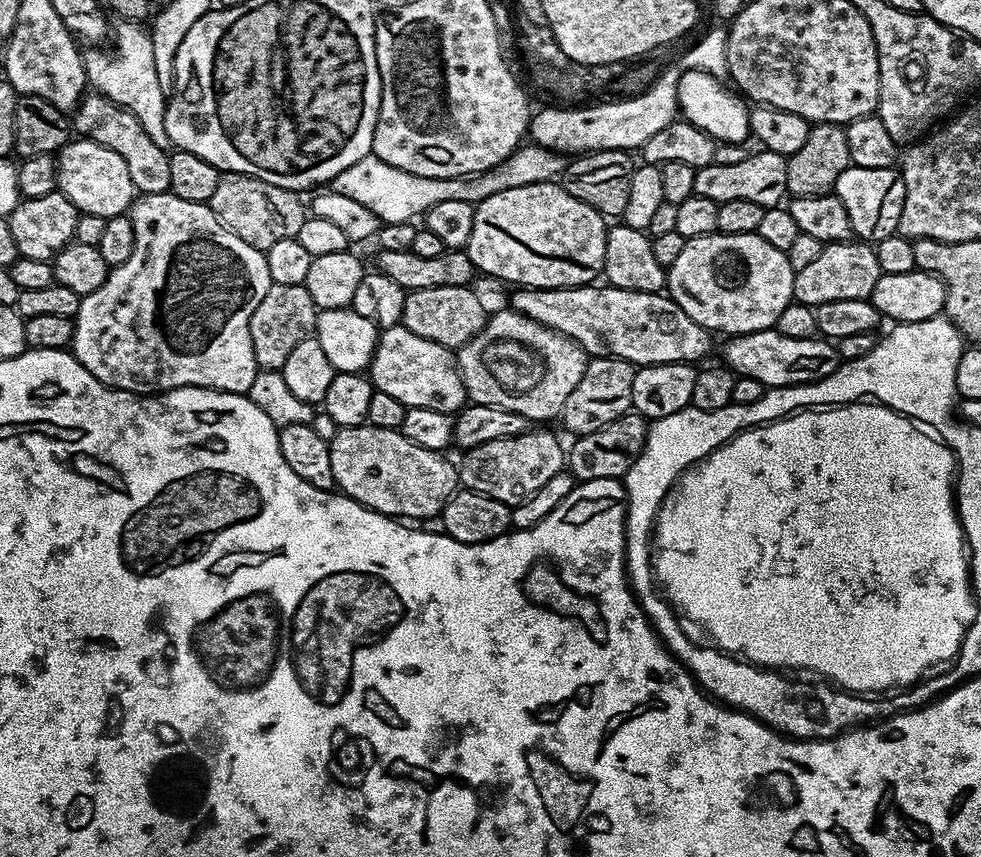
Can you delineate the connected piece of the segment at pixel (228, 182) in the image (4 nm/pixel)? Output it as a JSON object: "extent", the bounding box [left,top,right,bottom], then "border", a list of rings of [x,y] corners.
{"extent":[206,172,306,250],"border":[[[226,172],[221,175],[214,194],[206,203],[218,222],[222,222],[226,230],[230,230],[230,234],[238,234],[242,242],[250,242],[250,246],[267,250],[274,246],[274,242],[296,239],[298,230],[302,230],[306,204],[296,196],[299,195],[293,189],[262,182],[262,178]]]}

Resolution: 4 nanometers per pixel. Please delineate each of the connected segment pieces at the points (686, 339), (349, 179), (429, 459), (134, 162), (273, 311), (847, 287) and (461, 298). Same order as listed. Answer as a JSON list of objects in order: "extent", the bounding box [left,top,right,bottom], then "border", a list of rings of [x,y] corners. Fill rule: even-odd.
[{"extent":[511,286,713,364],"border":[[[585,286],[582,288],[526,288],[517,287],[512,296],[511,311],[522,314],[550,330],[560,332],[575,342],[589,357],[617,356],[626,362],[645,364],[692,364],[712,348],[713,337],[709,329],[702,328],[690,318],[667,294],[635,292],[611,286]]]},{"extent":[330,142,565,224],"border":[[[535,142],[525,143],[515,152],[511,152],[508,159],[494,166],[491,172],[478,172],[471,178],[454,180],[415,176],[406,170],[398,170],[369,154],[354,162],[354,166],[342,170],[342,174],[338,174],[331,180],[330,188],[331,191],[346,194],[346,198],[366,206],[366,210],[374,210],[374,214],[378,214],[378,218],[384,224],[397,224],[415,221],[421,214],[428,212],[430,206],[438,206],[438,202],[450,202],[450,198],[458,198],[462,202],[470,202],[475,206],[481,200],[490,198],[490,194],[498,194],[507,188],[534,186],[555,181],[563,177],[565,167],[565,153],[546,149]]]},{"extent":[328,422,458,522],"border":[[[367,422],[357,428],[341,428],[340,433],[329,443],[328,449],[336,488],[343,495],[358,501],[365,508],[382,513],[383,516],[403,518],[408,522],[424,522],[420,520],[427,516],[439,517],[444,511],[444,503],[458,490],[457,465],[453,461],[451,464],[447,455],[431,452],[410,442],[399,430],[382,430]]]},{"extent":[70,94,170,194],"border":[[[88,94],[77,104],[70,123],[77,137],[93,140],[106,150],[114,150],[126,162],[126,170],[130,170],[130,182],[133,189],[140,194],[162,194],[170,189],[170,162],[169,153],[146,130],[142,130],[142,122],[130,114],[122,106],[110,102],[99,94]]]},{"extent":[250,284,316,370],"border":[[[274,284],[266,290],[266,298],[258,302],[258,310],[250,318],[250,342],[254,346],[256,367],[260,370],[283,369],[286,358],[294,351],[298,342],[309,339],[316,331],[316,303],[310,298],[310,290],[306,286],[282,286]]]},{"extent":[792,238,881,306],"border":[[[853,238],[837,244],[825,244],[818,259],[796,273],[792,299],[795,303],[813,306],[822,302],[842,302],[842,298],[866,300],[871,297],[874,282],[878,282],[881,274],[876,249],[871,243]]]},{"extent":[400,286,489,350],"border":[[[430,286],[430,290],[414,290],[404,298],[400,323],[406,330],[418,334],[418,338],[430,338],[442,346],[459,350],[467,340],[484,329],[489,318],[489,309],[484,309],[480,296],[468,286]]]}]

